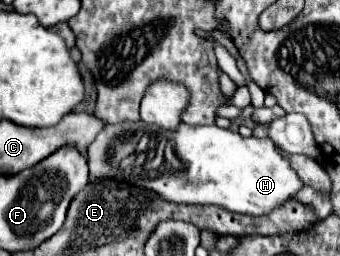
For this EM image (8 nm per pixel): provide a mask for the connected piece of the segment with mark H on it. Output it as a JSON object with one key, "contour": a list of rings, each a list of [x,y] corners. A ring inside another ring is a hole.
{"contour":[[[181,124],[173,142],[175,142],[173,148],[177,152],[177,158],[181,160],[181,170],[165,172],[167,176],[155,176],[153,180],[141,180],[141,186],[147,186],[149,190],[157,192],[165,200],[185,202],[185,204],[217,204],[231,212],[263,216],[273,208],[279,208],[281,204],[291,200],[303,186],[291,162],[281,154],[279,146],[269,138],[255,138],[255,136],[243,138],[239,132],[231,132],[229,128],[219,128],[215,124],[197,126],[197,128]]]}

